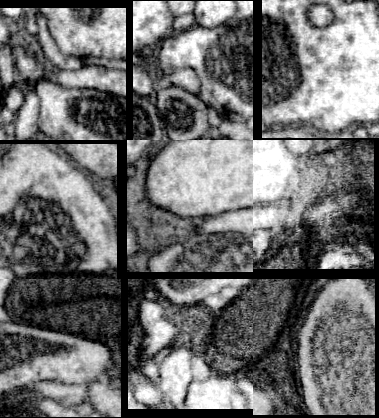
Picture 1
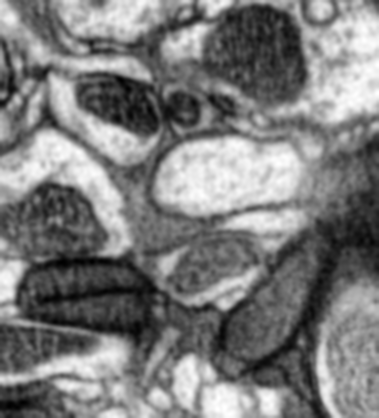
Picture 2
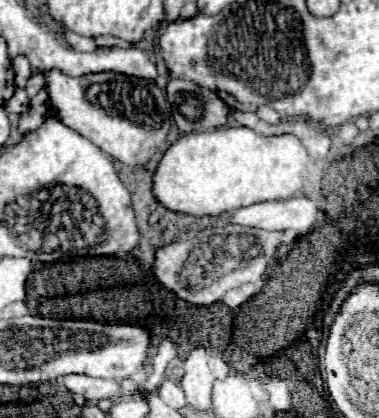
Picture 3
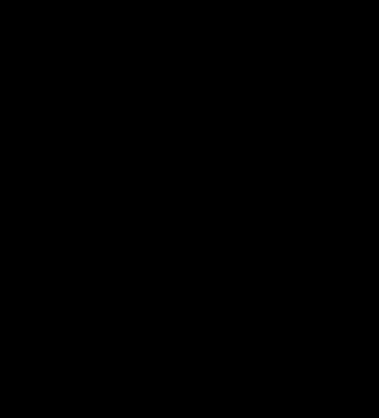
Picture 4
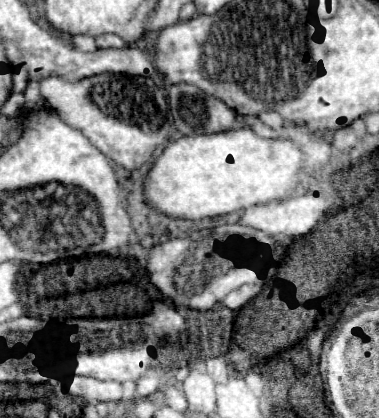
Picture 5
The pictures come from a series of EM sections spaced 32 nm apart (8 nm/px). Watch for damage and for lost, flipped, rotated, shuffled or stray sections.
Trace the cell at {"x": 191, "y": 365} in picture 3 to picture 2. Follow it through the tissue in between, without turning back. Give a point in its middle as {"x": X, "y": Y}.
{"x": 184, "y": 383}

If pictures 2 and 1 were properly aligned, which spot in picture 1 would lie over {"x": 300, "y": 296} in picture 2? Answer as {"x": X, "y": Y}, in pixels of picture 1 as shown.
{"x": 285, "y": 299}

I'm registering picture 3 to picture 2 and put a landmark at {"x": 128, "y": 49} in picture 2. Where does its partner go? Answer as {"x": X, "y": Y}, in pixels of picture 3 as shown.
{"x": 132, "y": 45}

